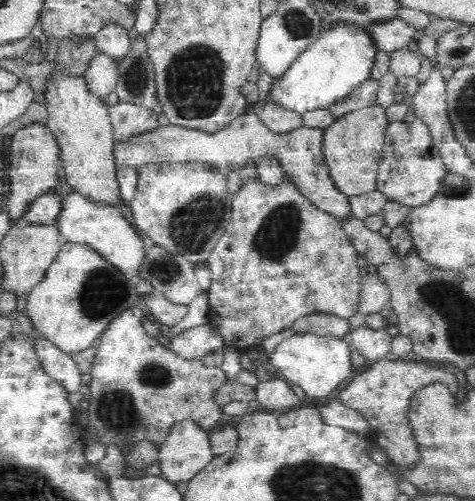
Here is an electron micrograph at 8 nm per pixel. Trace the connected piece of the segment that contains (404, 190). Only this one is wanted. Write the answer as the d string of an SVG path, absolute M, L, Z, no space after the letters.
M408 112L403 119L389 123L376 177L376 188L388 200L397 201L409 209L425 205L439 189L446 170L428 127L414 112Z

